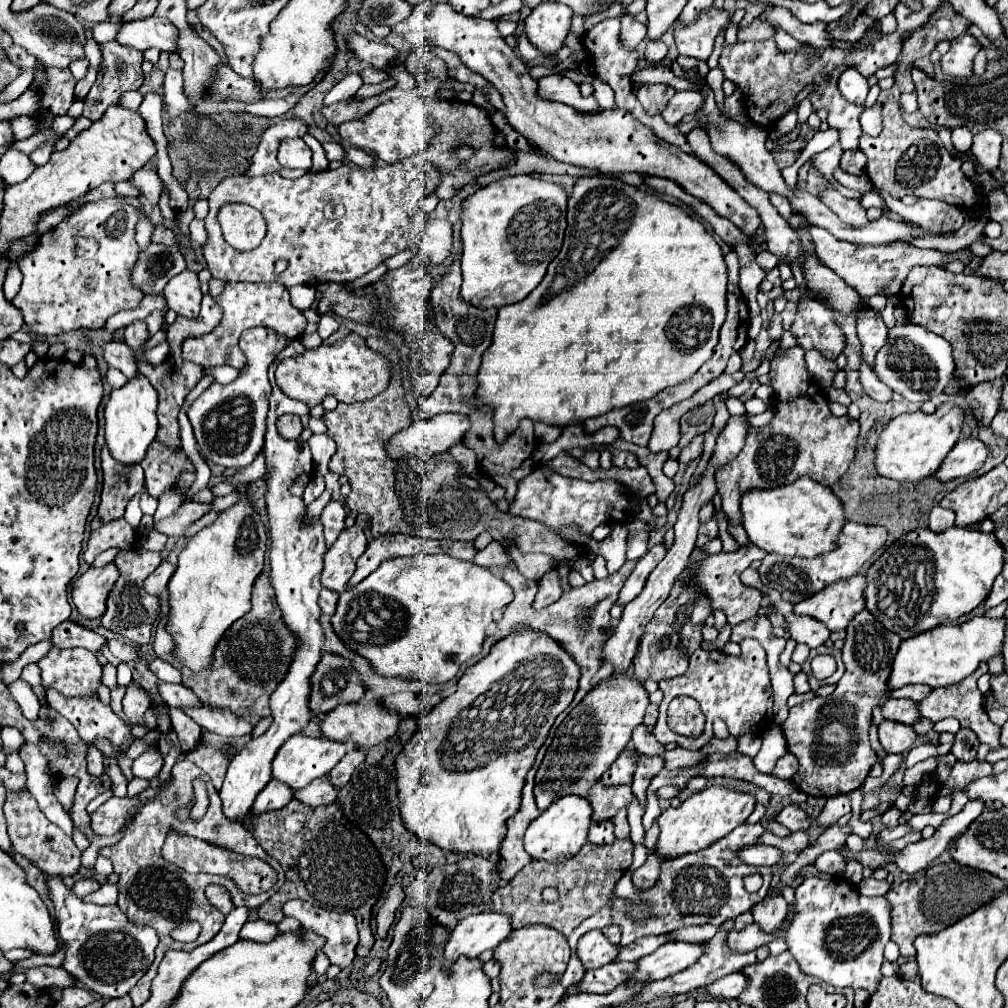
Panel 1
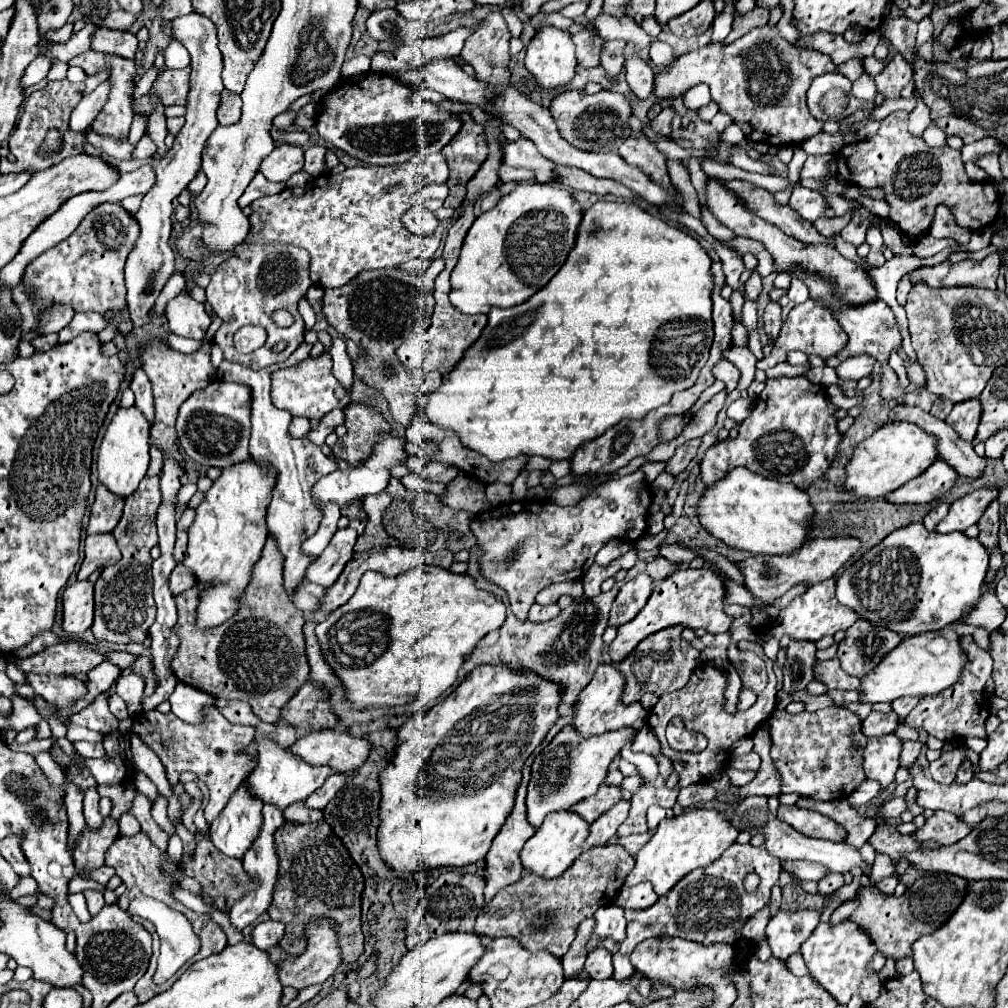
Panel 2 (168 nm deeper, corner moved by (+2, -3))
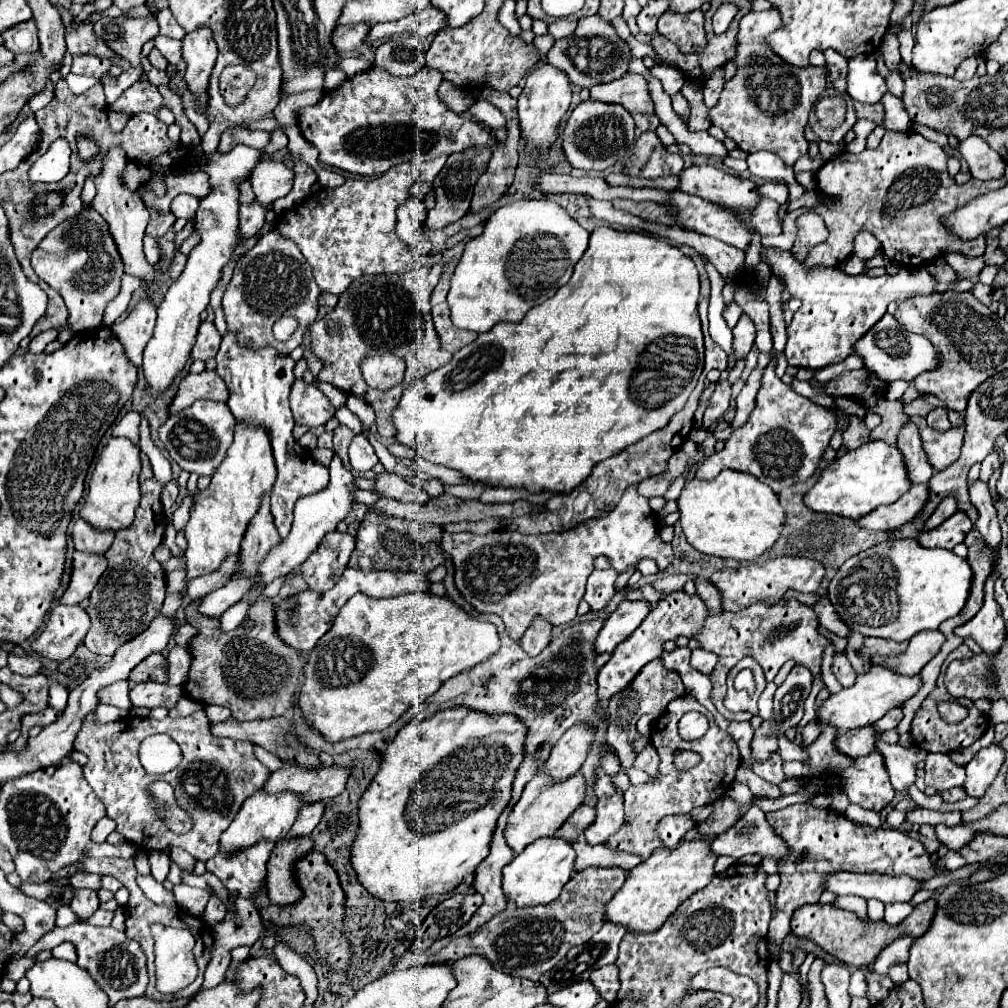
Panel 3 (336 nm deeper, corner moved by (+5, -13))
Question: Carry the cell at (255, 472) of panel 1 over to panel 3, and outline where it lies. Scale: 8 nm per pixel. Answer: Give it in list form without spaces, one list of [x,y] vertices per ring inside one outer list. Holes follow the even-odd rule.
[[[188,494],[184,500],[182,500],[182,504],[174,510],[174,514],[172,514],[172,522],[176,524],[174,528],[176,530],[180,530],[180,528],[184,528],[182,524],[186,524],[188,522],[188,516],[190,516],[190,508],[192,508],[192,496]]]

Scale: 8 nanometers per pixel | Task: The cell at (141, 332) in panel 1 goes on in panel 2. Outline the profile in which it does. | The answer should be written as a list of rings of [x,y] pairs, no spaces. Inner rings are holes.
[[[153,340],[145,350],[141,350],[143,358],[143,370],[151,380],[153,396],[155,396],[155,428],[151,428],[151,444],[159,448],[159,444],[167,444],[175,456],[179,456],[179,462],[183,462],[183,456],[179,452],[177,436],[175,436],[175,420],[179,406],[195,392],[211,384],[215,376],[215,368],[211,364],[211,346],[203,344],[195,354],[183,354],[169,346],[163,346],[163,342]]]

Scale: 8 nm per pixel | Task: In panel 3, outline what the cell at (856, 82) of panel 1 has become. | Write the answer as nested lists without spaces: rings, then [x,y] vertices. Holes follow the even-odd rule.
[[[860,54],[848,60],[848,86],[846,92],[856,102],[876,104],[886,92],[886,82],[876,70],[876,58],[872,54]]]

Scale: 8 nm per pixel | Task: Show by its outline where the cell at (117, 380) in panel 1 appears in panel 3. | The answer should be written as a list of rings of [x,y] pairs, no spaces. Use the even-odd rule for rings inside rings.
[[[130,410],[114,428],[114,436],[126,436],[134,444],[138,444],[138,424],[140,424],[140,414],[136,410]]]

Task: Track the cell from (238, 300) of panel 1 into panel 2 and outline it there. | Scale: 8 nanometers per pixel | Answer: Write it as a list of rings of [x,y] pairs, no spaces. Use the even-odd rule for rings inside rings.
[[[241,244],[241,248],[235,248],[233,256],[219,264],[219,268],[211,276],[211,284],[207,286],[207,300],[215,308],[215,312],[223,318],[221,328],[215,334],[215,342],[221,346],[223,356],[227,360],[235,360],[239,364],[247,364],[249,368],[267,368],[275,362],[285,362],[295,348],[303,342],[303,318],[299,314],[299,300],[305,298],[307,290],[311,288],[309,278],[309,252],[291,244]],[[277,308],[287,308],[295,316],[295,324],[289,328],[277,328],[271,320],[271,314]],[[245,324],[257,324],[267,330],[267,344],[251,354],[239,354],[233,346],[233,334],[245,326]],[[279,340],[287,342],[287,348],[279,354],[273,354],[271,348]]]

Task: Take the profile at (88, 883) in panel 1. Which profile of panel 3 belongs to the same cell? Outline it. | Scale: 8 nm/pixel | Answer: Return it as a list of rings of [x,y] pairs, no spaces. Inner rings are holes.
[[[98,908],[96,914],[92,914],[92,918],[88,918],[88,924],[92,924],[92,926],[110,926],[112,916],[114,916],[114,912],[106,912],[106,910]]]

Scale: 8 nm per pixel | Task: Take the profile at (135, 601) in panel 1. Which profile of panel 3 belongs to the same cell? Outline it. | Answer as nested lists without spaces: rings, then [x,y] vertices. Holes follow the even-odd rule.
[[[150,478],[142,482],[140,490],[142,500],[136,510],[136,518],[128,530],[116,532],[114,544],[106,552],[108,568],[92,590],[90,604],[86,608],[92,626],[84,638],[84,644],[90,652],[100,656],[112,656],[124,642],[130,642],[136,634],[142,634],[148,628],[148,622],[156,618],[164,602],[164,570],[152,556],[166,530],[166,516],[160,504],[162,486],[156,478]]]

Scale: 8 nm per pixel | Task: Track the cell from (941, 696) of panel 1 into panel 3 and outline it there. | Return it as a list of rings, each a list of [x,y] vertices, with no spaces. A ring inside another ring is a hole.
[[[960,644],[960,646],[944,660],[942,672],[940,672],[938,682],[936,682],[936,688],[928,694],[928,698],[926,698],[926,700],[922,702],[922,706],[916,710],[914,720],[912,720],[914,744],[920,746],[920,748],[926,750],[926,752],[942,752],[942,754],[948,754],[948,752],[952,752],[952,750],[956,750],[956,748],[966,748],[966,746],[970,746],[974,740],[978,740],[978,738],[986,732],[986,728],[988,728],[988,724],[990,724],[988,716],[984,716],[982,712],[978,712],[978,710],[974,708],[974,704],[972,704],[968,698],[952,698],[952,694],[948,694],[948,690],[946,690],[946,686],[944,686],[944,676],[946,676],[948,664],[950,664],[952,660],[956,660],[956,658],[960,658],[960,660],[962,660],[962,658],[974,658],[974,652],[972,652],[966,644]],[[944,700],[964,704],[964,706],[970,710],[968,718],[966,718],[964,722],[960,722],[960,724],[954,724],[954,726],[952,726],[952,724],[946,724],[946,722],[938,716],[938,710],[936,710],[936,706],[938,706],[940,702],[944,702]]]

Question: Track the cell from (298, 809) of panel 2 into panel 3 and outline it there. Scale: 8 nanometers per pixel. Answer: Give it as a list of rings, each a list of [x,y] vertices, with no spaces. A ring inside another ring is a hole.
[[[280,838],[268,860],[268,896],[270,904],[294,904],[302,894],[292,878],[294,862],[312,850],[312,838]]]

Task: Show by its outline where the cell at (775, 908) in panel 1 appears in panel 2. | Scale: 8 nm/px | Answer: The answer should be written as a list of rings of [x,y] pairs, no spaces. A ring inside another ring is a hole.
[[[801,910],[801,912],[783,912],[771,918],[767,926],[767,940],[773,950],[773,956],[787,964],[787,958],[795,952],[801,952],[801,944],[813,934],[819,924],[821,910]]]

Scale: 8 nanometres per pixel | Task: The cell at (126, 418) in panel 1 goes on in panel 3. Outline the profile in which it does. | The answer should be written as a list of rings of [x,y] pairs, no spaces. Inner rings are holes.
[[[112,436],[96,460],[94,474],[88,484],[90,490],[80,510],[80,516],[100,530],[128,528],[130,522],[134,520],[134,510],[140,504],[138,476],[140,476],[140,448],[132,446],[128,438]]]

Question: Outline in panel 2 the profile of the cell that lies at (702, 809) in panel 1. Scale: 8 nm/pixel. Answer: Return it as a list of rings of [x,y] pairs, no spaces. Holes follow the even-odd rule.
[[[687,810],[677,818],[663,820],[653,838],[635,856],[637,864],[629,872],[625,886],[651,882],[657,896],[665,896],[689,872],[693,872],[695,868],[705,868],[711,862],[715,862],[735,842],[737,834],[739,832],[731,828],[725,816],[715,810]]]

